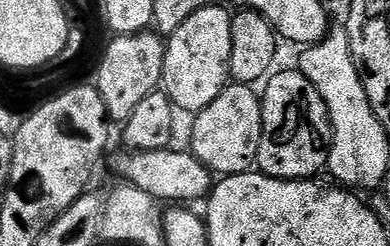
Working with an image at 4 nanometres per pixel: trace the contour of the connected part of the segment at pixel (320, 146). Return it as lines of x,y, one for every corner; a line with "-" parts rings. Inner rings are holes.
291,69
271,74
265,84
266,92
261,92
262,100
262,136
258,150
257,170
273,179
313,180
317,171
325,172
330,162
330,146
334,144
334,126
330,124
330,110
320,97
316,85
302,76
301,71

